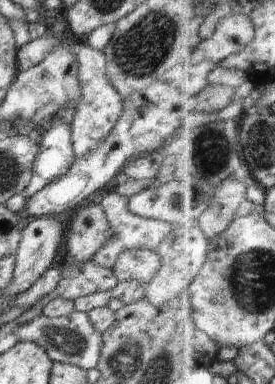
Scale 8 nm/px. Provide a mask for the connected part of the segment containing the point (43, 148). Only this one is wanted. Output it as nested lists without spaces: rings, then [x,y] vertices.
[[[59,117],[53,119],[50,127],[39,134],[37,140],[40,150],[34,161],[29,185],[21,195],[25,201],[67,173],[75,162],[71,130]]]

